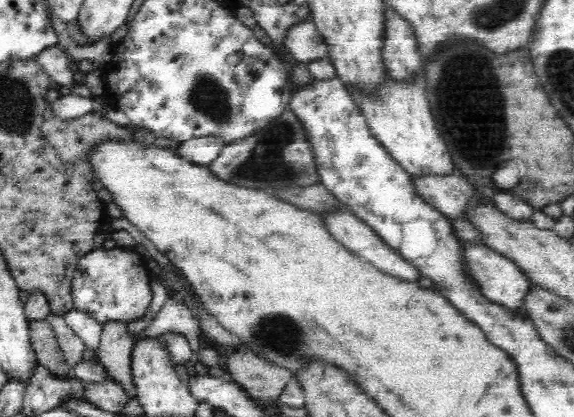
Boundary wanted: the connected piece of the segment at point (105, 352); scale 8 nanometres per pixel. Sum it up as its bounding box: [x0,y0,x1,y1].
[99,321,136,399]

